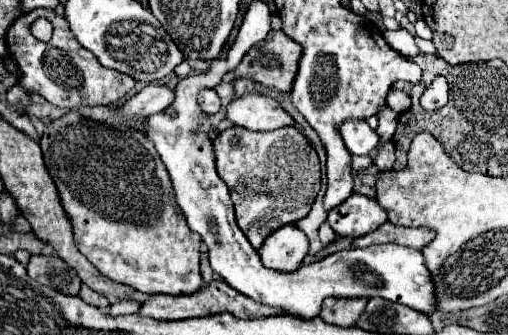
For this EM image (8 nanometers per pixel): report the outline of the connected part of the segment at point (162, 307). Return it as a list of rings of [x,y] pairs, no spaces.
[[[218,279],[212,281],[208,287],[200,289],[194,295],[152,295],[150,299],[146,299],[140,305],[138,315],[142,317],[152,317],[152,319],[192,319],[192,317],[206,317],[206,315],[214,315],[214,313],[224,313],[230,311],[236,317],[248,319],[248,317],[266,317],[266,315],[278,315],[282,313],[280,309],[272,309],[266,307],[262,303],[252,301],[250,297],[244,297],[242,293],[236,293],[236,289],[232,289],[226,281]]]

